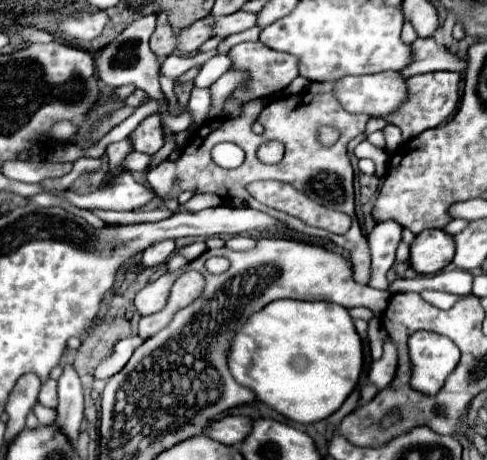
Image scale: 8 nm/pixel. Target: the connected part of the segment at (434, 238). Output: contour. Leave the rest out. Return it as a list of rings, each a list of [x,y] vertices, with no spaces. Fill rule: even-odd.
[[[427,229],[421,231],[411,243],[409,267],[417,273],[437,273],[451,263],[453,253],[455,245],[451,235],[443,233],[441,229]]]

